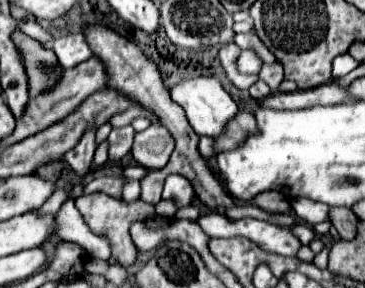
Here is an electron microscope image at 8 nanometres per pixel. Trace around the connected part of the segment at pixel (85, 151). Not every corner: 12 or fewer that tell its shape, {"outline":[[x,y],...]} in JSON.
{"outline":[[95,130],[85,132],[63,160],[83,178],[95,154]]}

